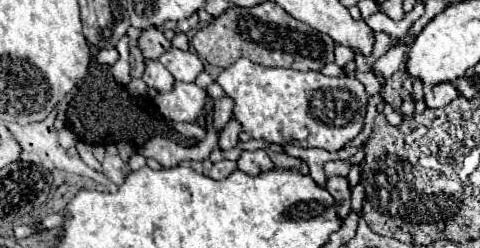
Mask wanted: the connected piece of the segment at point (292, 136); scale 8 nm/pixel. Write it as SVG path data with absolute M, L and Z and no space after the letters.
M239 59L231 67L223 69L217 77L223 91L235 101L233 117L243 125L243 131L253 139L265 139L269 143L291 143L297 147L321 147L327 151L343 149L363 127L365 107L369 95L363 85L351 77L325 77L317 71L295 71L281 67L261 67L249 59Z

